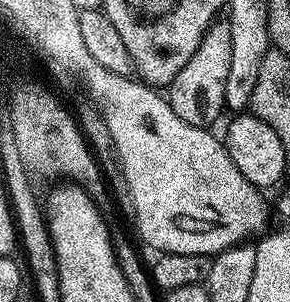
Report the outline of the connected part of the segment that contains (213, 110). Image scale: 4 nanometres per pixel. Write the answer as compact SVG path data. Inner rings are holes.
M215 20L204 32L196 52L176 72L176 76L170 81L168 97L176 116L180 120L188 120L188 124L203 128L213 127L217 120L226 110L224 100L224 84L228 84L228 68L232 65L232 32L229 21Z

